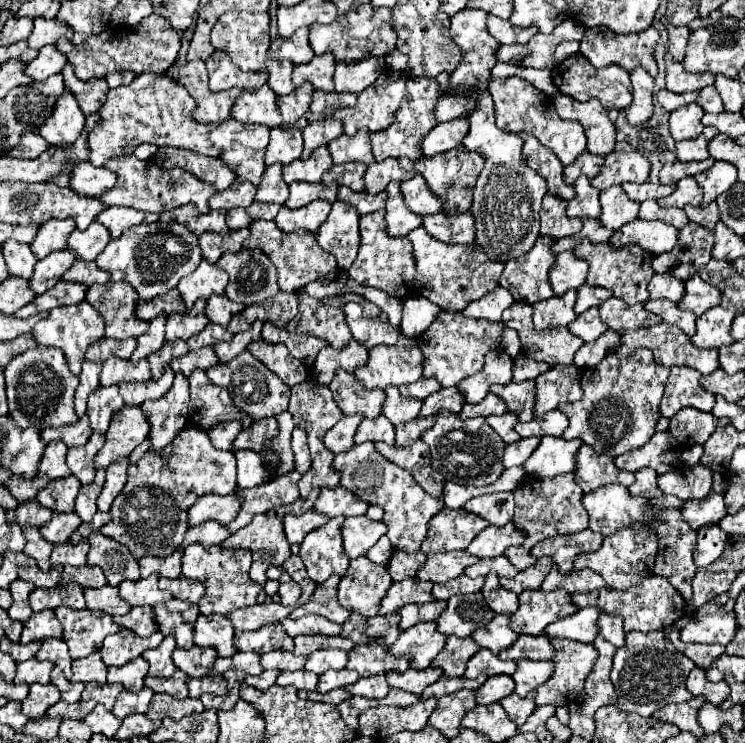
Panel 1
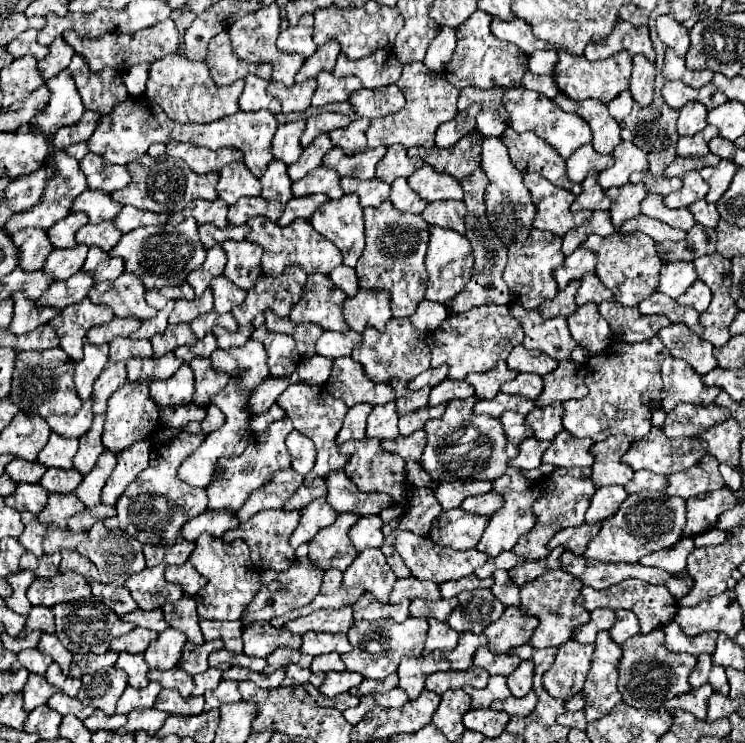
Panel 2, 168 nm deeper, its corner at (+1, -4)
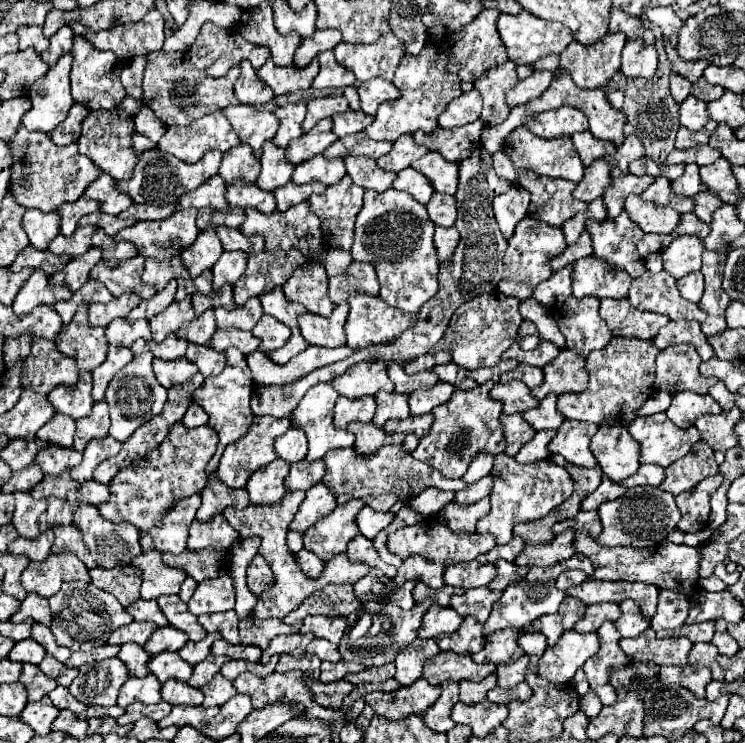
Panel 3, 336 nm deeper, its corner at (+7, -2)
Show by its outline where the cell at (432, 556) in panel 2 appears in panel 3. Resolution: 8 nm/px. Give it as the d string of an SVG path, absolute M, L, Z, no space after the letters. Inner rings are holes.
M426 520L422 524L416 526L406 526L406 528L398 528L396 532L388 534L386 546L392 554L396 554L400 560L406 560L408 556L424 556L424 560L432 562L432 564L462 564L462 562L470 562L476 560L480 554L486 554L488 550L492 550L496 546L492 536L480 536L480 534L472 534L472 536L458 536L454 532L450 532L446 526L436 524L434 520Z

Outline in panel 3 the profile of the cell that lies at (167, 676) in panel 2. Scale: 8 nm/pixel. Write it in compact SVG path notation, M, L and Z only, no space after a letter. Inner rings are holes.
M162 652L158 656L154 656L148 662L150 674L154 674L162 684L170 678L180 680L180 682L188 682L192 676L192 666L188 662L184 662L178 652Z

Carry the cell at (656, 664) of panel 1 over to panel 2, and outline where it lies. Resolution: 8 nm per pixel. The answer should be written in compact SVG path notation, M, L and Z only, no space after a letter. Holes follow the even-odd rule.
M660 628L650 634L636 634L628 642L622 644L624 656L620 662L620 680L618 688L626 704L634 708L660 708L666 698L684 694L692 690L688 678L696 666L696 658L692 654L678 654L664 648L664 632Z

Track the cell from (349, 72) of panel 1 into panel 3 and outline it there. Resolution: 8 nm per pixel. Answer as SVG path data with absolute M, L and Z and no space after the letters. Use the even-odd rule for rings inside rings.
M390 32L386 36L380 36L374 44L340 42L334 48L334 56L338 64L354 72L358 82L366 82L378 76L384 80L392 80L394 70L404 56L404 48L400 40Z

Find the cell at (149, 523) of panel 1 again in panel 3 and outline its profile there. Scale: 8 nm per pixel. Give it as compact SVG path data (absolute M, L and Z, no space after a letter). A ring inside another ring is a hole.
M202 424L198 428L174 426L166 440L138 466L128 466L116 474L116 478L108 486L110 500L98 506L100 514L112 522L128 522L136 526L138 532L156 528L162 516L172 510L178 500L184 500L192 494L200 494L204 490L204 466L216 452L216 442L216 430L210 424Z

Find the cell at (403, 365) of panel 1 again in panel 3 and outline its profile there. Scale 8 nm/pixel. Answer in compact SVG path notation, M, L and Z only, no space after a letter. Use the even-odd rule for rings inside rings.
M362 292L352 294L348 304L350 304L350 314L348 314L348 322L346 322L344 330L346 330L346 338L348 338L346 344L352 350L364 350L368 346L384 346L384 344L392 342L396 336L400 336L400 332L406 332L408 328L412 328L416 324L416 316L404 314L404 312L384 304L380 298L364 296Z

